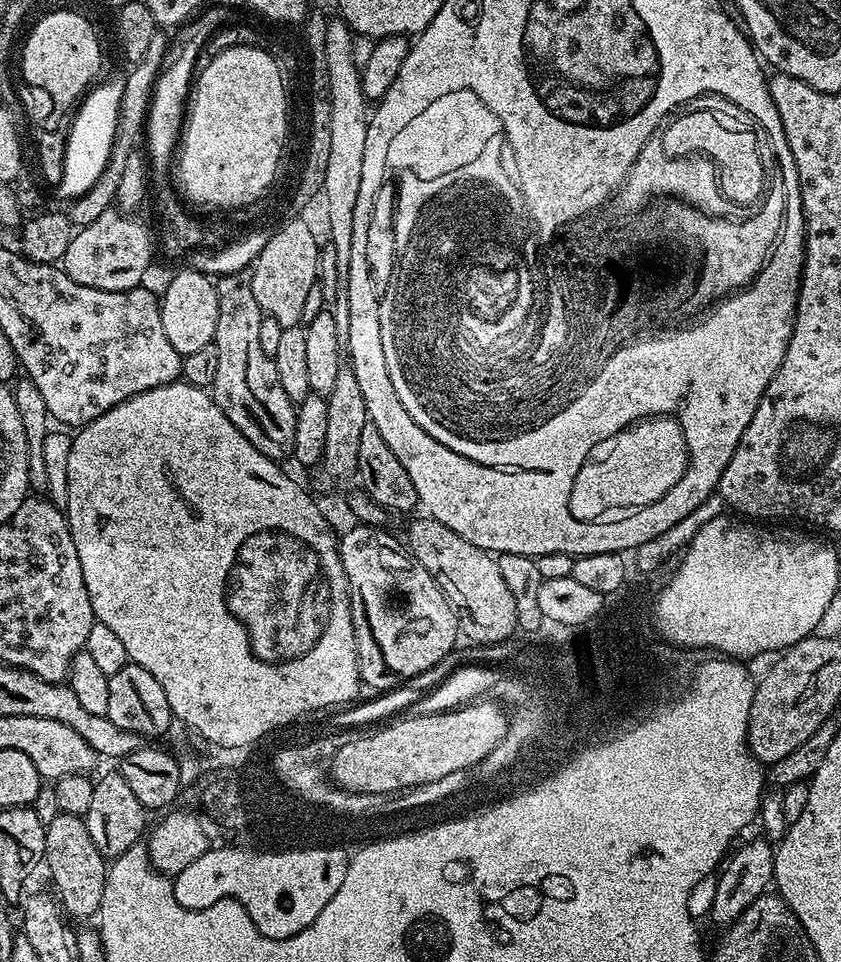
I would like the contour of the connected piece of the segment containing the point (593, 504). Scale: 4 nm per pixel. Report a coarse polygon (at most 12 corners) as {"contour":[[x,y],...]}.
{"contour":[[677,419],[597,441],[571,486],[577,523],[664,497],[690,449]]}

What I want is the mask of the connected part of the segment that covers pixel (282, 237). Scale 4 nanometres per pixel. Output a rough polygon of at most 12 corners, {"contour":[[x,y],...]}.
{"contour":[[307,219],[281,223],[250,268],[261,312],[304,320],[322,248]]}

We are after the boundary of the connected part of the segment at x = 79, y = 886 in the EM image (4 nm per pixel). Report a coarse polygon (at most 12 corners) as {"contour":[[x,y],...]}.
{"contour":[[85,817],[46,825],[44,864],[63,911],[100,910],[109,865]]}

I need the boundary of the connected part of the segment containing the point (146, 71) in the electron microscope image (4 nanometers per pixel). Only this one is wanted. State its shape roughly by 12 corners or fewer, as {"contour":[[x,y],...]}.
{"contour":[[170,41],[150,50],[124,76],[113,146],[101,176],[75,201],[77,225],[113,207],[126,160],[141,147],[156,77]]}

